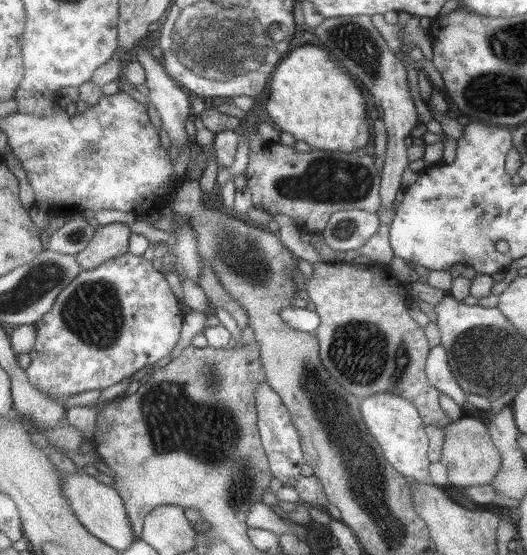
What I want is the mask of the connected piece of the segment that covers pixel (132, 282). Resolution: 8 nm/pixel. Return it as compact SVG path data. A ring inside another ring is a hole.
M126 252L106 260L94 270L82 270L62 289L53 307L35 324L37 339L30 353L30 364L25 368L29 383L51 398L74 396L89 390L103 391L166 358L180 338L184 318L182 305L165 275L154 270L152 261L143 256Z

